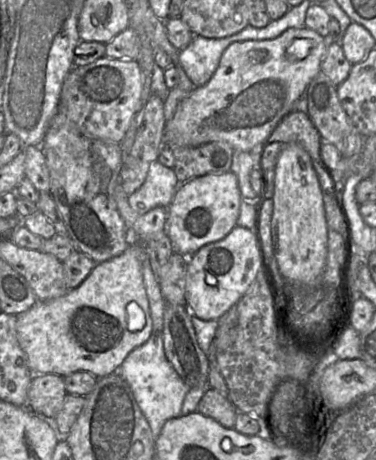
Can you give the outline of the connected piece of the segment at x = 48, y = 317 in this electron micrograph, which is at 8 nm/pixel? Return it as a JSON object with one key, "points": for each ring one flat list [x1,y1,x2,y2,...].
{"points":[[120,177,119,182,116,184,114,188,113,195,117,204,118,211,125,222,127,230,129,231,130,244,127,247,127,249,117,257,95,264,88,277,77,288,69,290,69,292,64,296,49,301,37,300,37,302,26,312,16,315,17,340,20,348,26,354,28,367,33,374,55,374,63,378,78,371,85,371,89,372,96,378,101,378,117,372,117,370,119,369,125,358,128,356,128,354,135,348,144,344,151,336,153,322,151,317,149,300,143,281,143,272,141,265,141,247,140,244,138,244,138,242,154,239,157,233,164,232,164,230,166,230,168,207,158,206,151,209,146,214,139,216,129,205,129,196,124,192,120,184]]}

